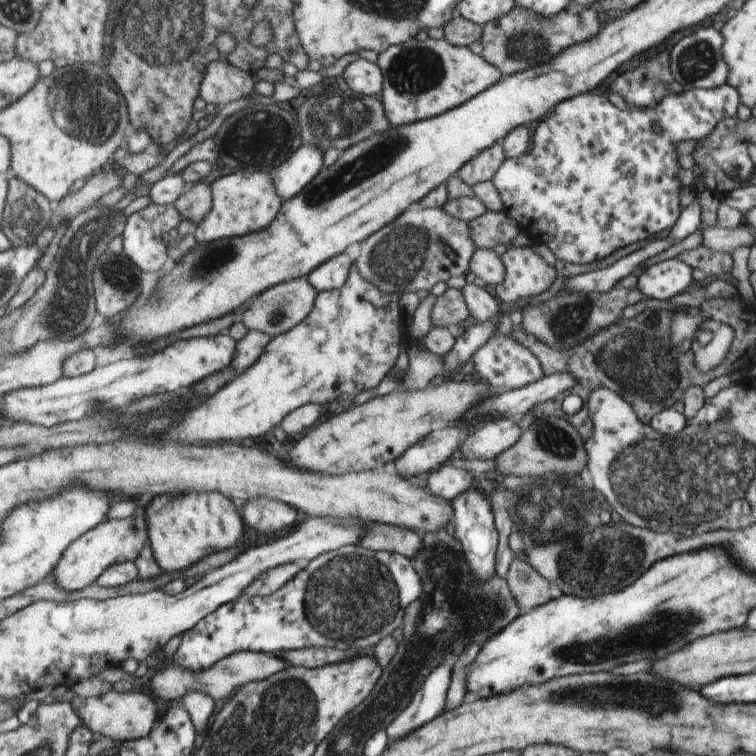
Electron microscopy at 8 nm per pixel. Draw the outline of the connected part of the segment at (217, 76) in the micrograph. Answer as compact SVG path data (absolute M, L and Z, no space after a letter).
M213 61L208 66L207 77L200 90L200 98L206 104L214 104L216 108L223 108L230 102L250 95L254 82L250 72L242 72L239 67L230 63Z

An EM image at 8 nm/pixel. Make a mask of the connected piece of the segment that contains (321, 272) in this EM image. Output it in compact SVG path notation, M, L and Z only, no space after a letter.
M341 253L332 258L331 261L324 262L319 269L316 269L306 278L317 292L338 290L342 288L344 282L346 282L350 264L352 264L350 256L346 253Z

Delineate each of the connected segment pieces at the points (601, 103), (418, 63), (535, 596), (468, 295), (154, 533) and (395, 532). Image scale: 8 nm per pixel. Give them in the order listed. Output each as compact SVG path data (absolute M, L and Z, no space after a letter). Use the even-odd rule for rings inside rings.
M730 84L712 89L685 90L680 95L665 97L663 101L658 102L656 106L651 108L630 107L627 108L628 110L620 110L616 106L612 106L610 100L604 94L594 94L590 91L570 98L560 104L551 117L544 118L543 122L538 124L534 140L532 140L532 144L534 144L532 150L526 155L505 161L502 168L492 178L492 182L499 190L499 195L502 196L504 207L502 211L516 221L519 230L531 237L534 243L546 244L557 260L569 263L589 264L605 259L628 245L642 240L649 241L648 236L650 236L650 240L653 240L660 230L668 230L668 228L672 230L678 223L678 218L680 218L680 198L678 198L680 184L678 184L678 178L676 178L676 172L680 170L680 163L678 162L680 154L676 154L676 144L682 142L682 140L702 141L722 123L723 118L736 118L737 109L741 103L742 96ZM654 122L658 122L664 132L656 132Z
M428 37L424 42L412 38L378 53L376 64L386 77L381 101L388 124L394 128L444 114L503 79L503 72L482 55L474 54L468 47L455 47L445 38L434 40Z
M516 555L512 560L506 580L524 614L554 598L550 592L550 582L542 578L521 556Z
M466 282L461 292L468 306L469 316L476 320L477 325L498 316L500 306L498 306L496 298L486 292L484 288L480 288L472 282Z
M220 492L192 493L184 495L172 495L166 498L155 496L154 500L146 508L145 512L151 527L151 546L156 556L156 564L164 573L183 572L192 565L198 564L204 558L214 553L228 550L236 546L244 534L242 515L238 514L234 502Z
M381 523L369 526L367 536L358 543L364 549L399 553L411 560L422 550L422 538L414 530Z

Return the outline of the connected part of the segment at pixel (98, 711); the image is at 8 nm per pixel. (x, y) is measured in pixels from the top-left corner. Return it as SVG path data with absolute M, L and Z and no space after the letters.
M109 691L101 698L88 698L84 708L78 708L78 714L81 714L84 725L88 726L94 733L100 733L114 741L121 741L122 744L127 741L139 740L148 737L155 730L158 723L158 707L152 696L142 692L116 692Z

